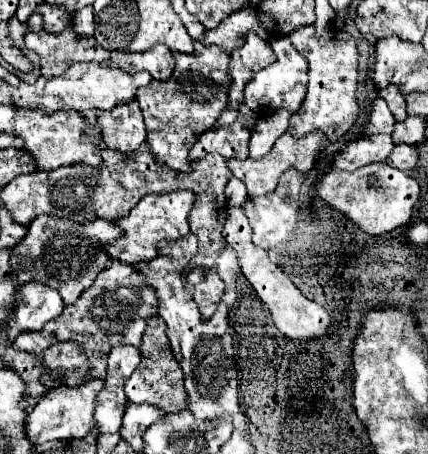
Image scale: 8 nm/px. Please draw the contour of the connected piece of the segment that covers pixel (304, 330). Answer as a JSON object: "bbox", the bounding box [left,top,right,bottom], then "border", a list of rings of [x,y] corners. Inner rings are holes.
{"bbox":[223,208,331,340],"border":[[[229,208],[227,220],[225,220],[225,226],[223,226],[223,238],[235,250],[237,262],[241,266],[243,276],[255,288],[255,292],[259,294],[259,298],[263,300],[263,304],[269,308],[275,326],[285,336],[289,336],[289,338],[301,338],[301,340],[311,340],[311,338],[325,336],[329,332],[331,318],[329,318],[327,310],[323,306],[319,306],[317,302],[307,300],[299,292],[299,288],[283,274],[283,270],[269,260],[267,252],[261,250],[259,246],[255,246],[251,242],[251,226],[249,226],[249,222],[245,218],[243,208]]]}

